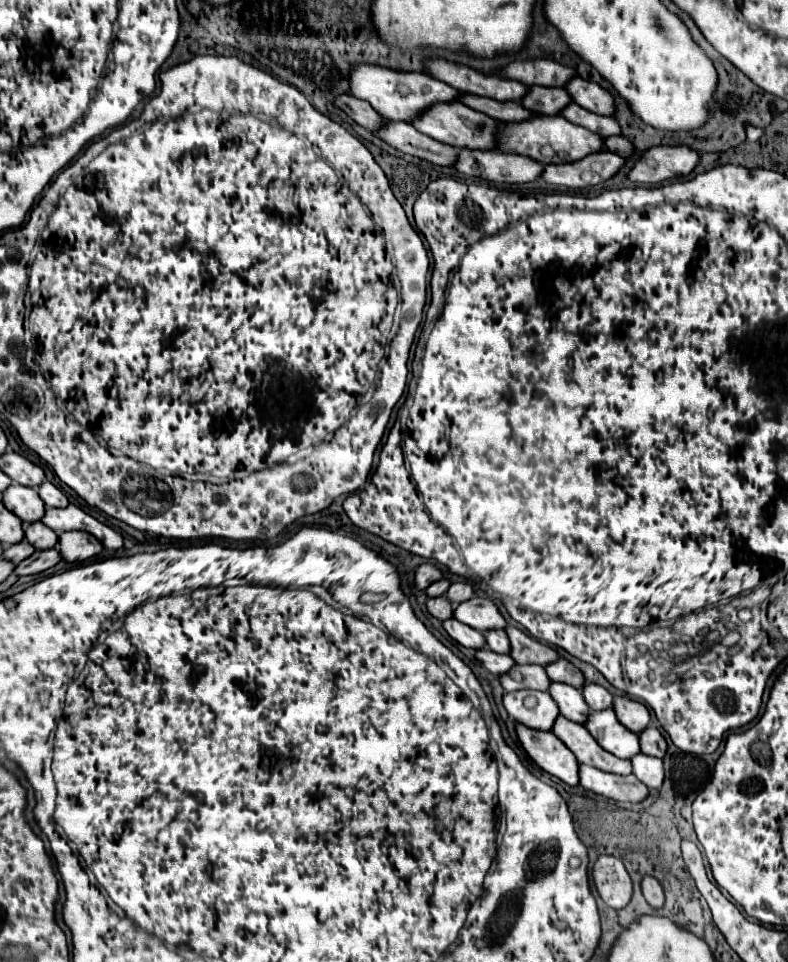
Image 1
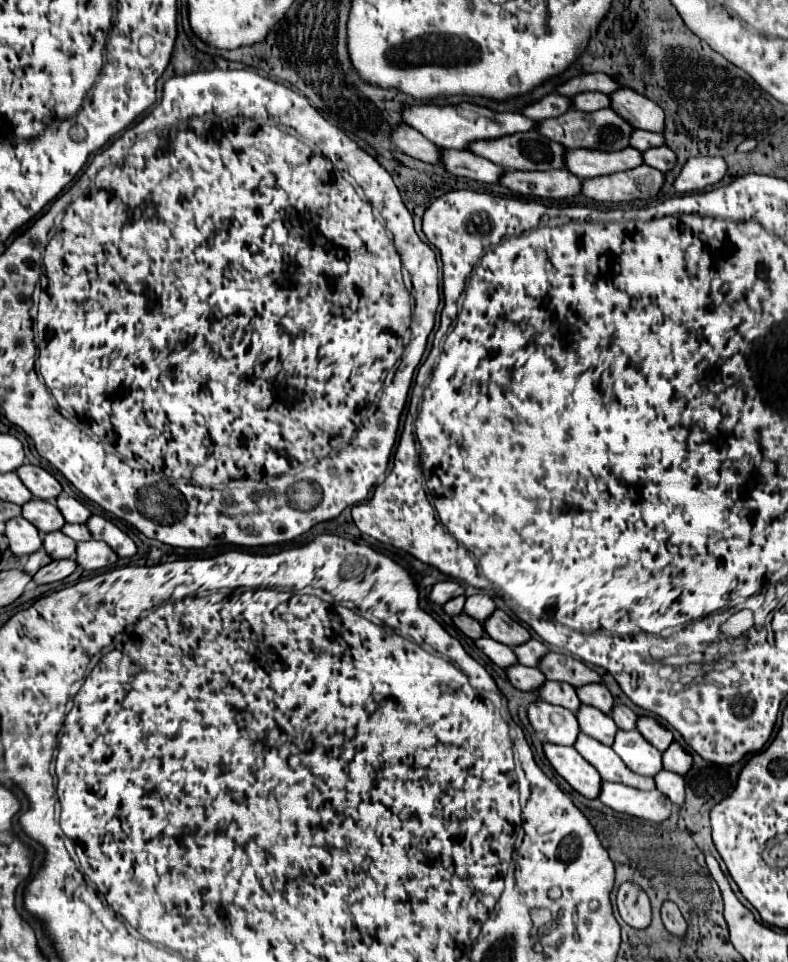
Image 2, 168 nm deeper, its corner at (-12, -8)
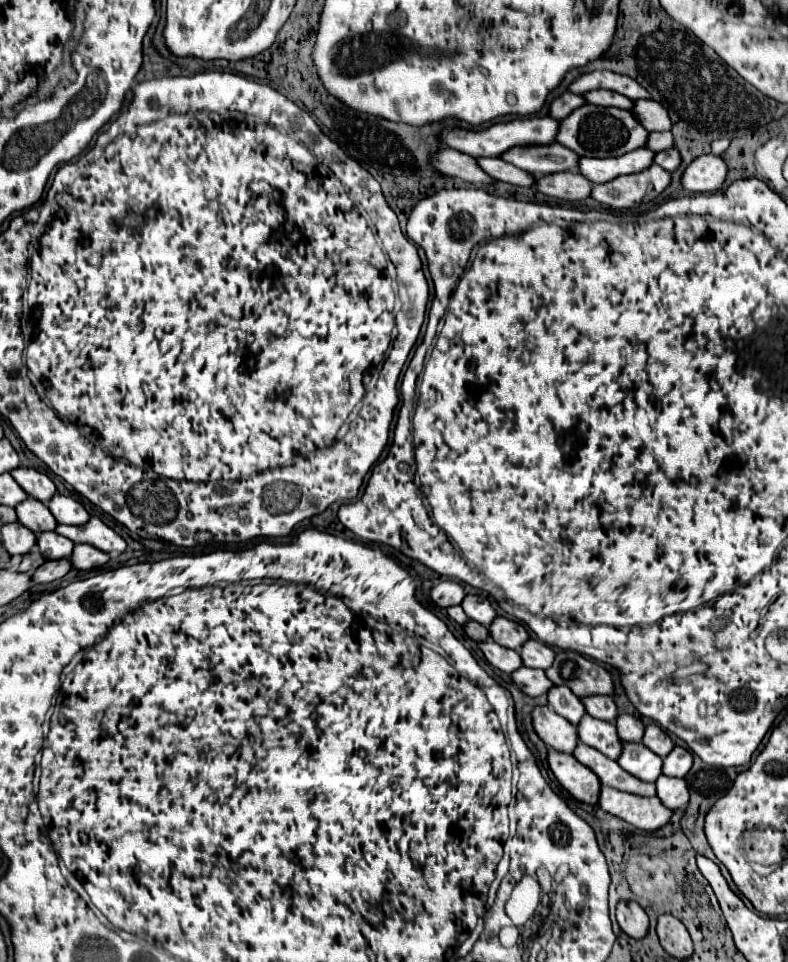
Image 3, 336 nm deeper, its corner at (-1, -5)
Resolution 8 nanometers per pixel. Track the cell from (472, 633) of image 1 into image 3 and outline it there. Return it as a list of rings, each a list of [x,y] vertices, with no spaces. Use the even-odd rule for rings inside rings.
[[[493,640],[481,642],[479,648],[483,650],[485,658],[487,658],[495,668],[499,668],[501,672],[511,674],[511,672],[515,672],[517,668],[523,666],[523,660],[521,660],[521,656],[519,656],[517,650],[503,648],[503,646],[499,646],[497,642],[493,642]]]

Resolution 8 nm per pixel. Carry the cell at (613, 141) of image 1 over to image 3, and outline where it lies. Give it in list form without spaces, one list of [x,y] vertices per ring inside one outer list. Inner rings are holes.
[[[669,148],[669,150],[657,152],[657,156],[655,156],[655,164],[659,164],[661,168],[665,168],[665,170],[669,170],[669,172],[677,170],[677,166],[681,164],[679,150],[677,150],[677,148]]]

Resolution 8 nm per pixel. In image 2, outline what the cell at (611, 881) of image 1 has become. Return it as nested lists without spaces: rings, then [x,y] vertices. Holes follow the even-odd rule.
[[[622,883],[616,895],[618,913],[634,929],[644,929],[650,925],[650,901],[646,891],[636,883]]]

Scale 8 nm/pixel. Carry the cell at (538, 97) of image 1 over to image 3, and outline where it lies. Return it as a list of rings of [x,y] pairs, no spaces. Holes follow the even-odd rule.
[[[591,90],[585,94],[585,98],[589,100],[589,104],[595,106],[615,106],[615,108],[623,108],[623,110],[633,110],[635,102],[623,94],[611,92],[611,90]]]

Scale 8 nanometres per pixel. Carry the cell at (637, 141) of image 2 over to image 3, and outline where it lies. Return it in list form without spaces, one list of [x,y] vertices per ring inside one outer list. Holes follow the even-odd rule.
[[[651,132],[649,134],[647,148],[659,152],[659,150],[667,150],[667,148],[673,148],[673,146],[675,146],[675,140],[673,140],[671,132]]]

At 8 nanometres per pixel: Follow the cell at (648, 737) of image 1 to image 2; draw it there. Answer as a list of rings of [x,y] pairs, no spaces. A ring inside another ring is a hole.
[[[672,741],[672,745],[662,753],[662,763],[664,763],[664,769],[684,775],[690,769],[692,755],[688,751],[684,751],[676,741]]]

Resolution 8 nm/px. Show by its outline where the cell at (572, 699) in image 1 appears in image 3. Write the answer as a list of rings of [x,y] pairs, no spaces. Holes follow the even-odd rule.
[[[587,714],[587,716],[583,716],[577,732],[579,732],[579,738],[583,744],[603,752],[611,760],[617,760],[621,756],[623,742],[617,736],[617,730],[613,724],[607,724],[603,720],[595,720]]]

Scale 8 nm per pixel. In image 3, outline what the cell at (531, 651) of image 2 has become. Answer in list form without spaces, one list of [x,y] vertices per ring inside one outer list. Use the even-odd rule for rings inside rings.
[[[529,640],[527,644],[523,644],[519,654],[523,658],[523,664],[529,668],[547,670],[547,668],[551,668],[551,664],[555,660],[555,650],[539,640]]]

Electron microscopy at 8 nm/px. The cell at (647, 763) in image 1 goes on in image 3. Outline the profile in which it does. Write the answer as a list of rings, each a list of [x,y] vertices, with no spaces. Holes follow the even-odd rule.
[[[659,776],[657,784],[657,796],[669,810],[677,810],[687,806],[689,802],[689,788],[683,778],[669,778],[669,776]]]

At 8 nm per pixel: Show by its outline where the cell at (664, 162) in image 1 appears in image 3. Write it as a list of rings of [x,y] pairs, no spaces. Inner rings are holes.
[[[699,156],[697,160],[693,160],[683,178],[681,184],[685,190],[689,192],[717,192],[727,176],[727,164],[721,156]]]

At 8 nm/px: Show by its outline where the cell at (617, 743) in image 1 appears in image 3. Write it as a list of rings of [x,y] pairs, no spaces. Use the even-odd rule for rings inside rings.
[[[623,744],[623,756],[617,760],[623,770],[633,774],[643,782],[655,782],[663,774],[663,760],[655,756],[647,746],[639,744]]]

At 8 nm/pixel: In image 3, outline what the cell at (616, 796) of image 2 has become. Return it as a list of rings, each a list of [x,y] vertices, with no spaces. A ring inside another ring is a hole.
[[[607,786],[601,788],[599,808],[603,808],[605,812],[609,812],[645,832],[659,830],[673,816],[673,812],[669,808],[665,808],[657,796],[645,798],[645,796],[621,792],[621,790],[607,788]]]

